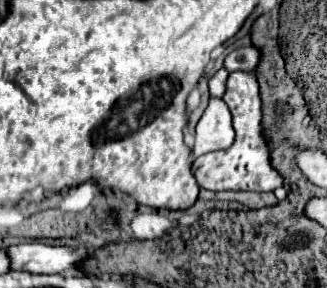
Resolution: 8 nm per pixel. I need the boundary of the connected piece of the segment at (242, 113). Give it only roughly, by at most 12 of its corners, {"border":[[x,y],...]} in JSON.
{"border":[[252,73],[229,74],[222,97],[232,147],[196,159],[194,177],[212,191],[274,191]]}

